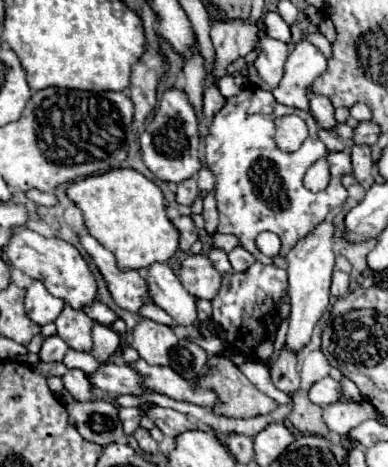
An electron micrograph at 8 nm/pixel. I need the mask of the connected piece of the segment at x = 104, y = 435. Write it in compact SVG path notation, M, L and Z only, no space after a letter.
M72 402L66 406L72 426L88 442L106 446L110 442L124 442L122 422L118 420L118 408L112 402Z

